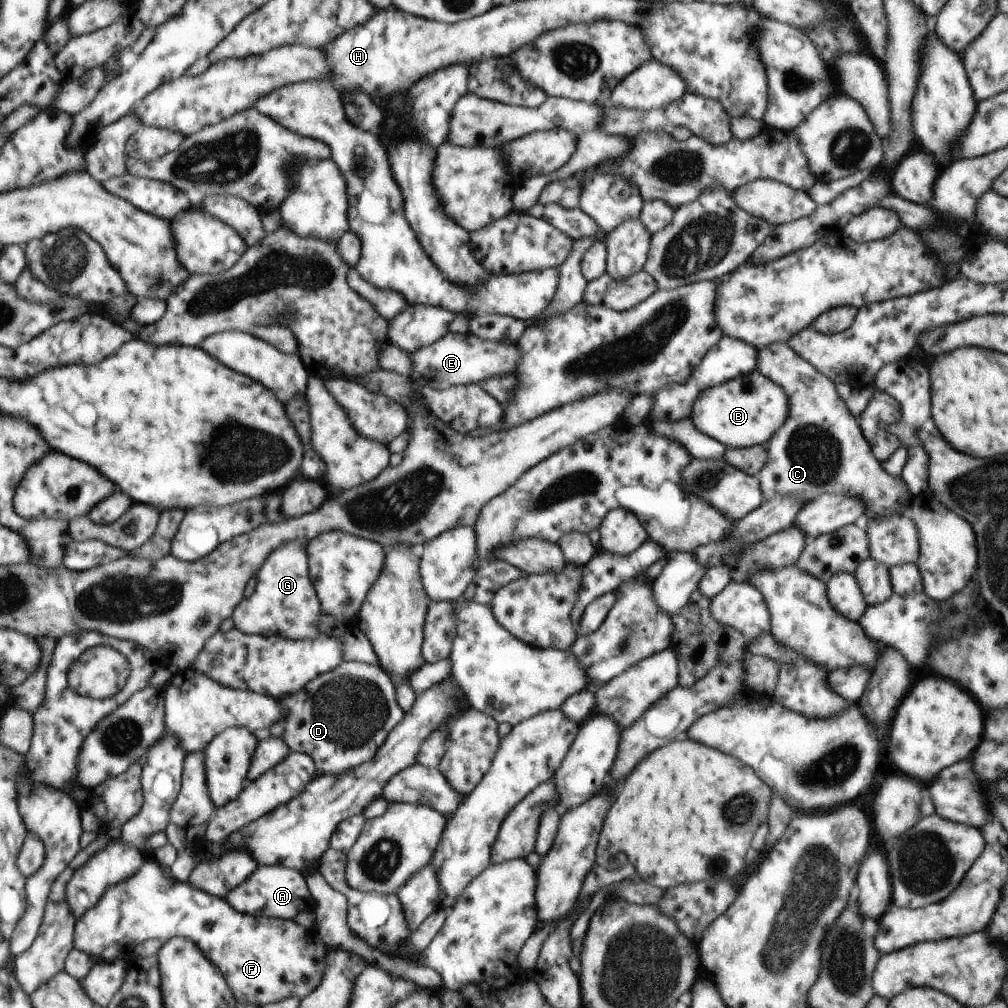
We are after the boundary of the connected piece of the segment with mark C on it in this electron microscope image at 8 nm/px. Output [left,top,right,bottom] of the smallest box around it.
[757,343,914,521]

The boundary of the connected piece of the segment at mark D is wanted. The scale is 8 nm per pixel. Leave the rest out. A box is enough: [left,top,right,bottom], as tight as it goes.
[278,661,405,774]

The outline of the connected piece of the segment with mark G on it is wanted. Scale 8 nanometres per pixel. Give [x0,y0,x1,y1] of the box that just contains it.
[232,541,321,640]

